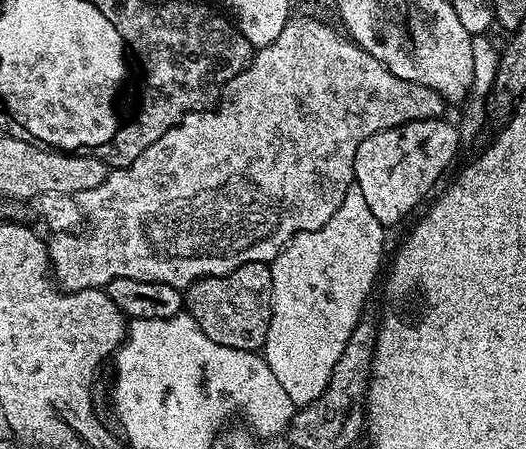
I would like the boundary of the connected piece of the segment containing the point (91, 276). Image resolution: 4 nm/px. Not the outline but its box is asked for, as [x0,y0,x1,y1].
[49,20,445,292]

